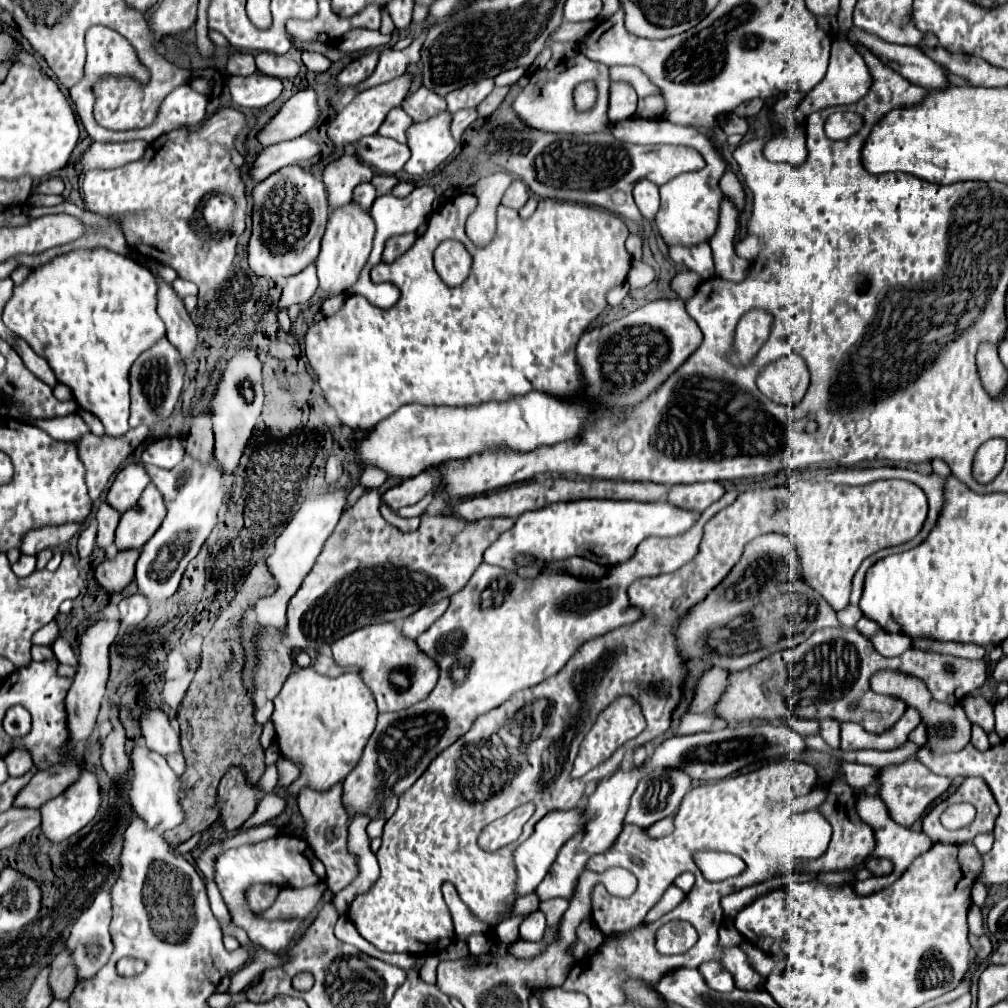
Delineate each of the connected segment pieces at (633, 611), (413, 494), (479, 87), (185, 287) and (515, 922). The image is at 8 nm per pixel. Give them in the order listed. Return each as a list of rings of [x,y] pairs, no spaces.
[[[482,562],[482,564],[478,566],[478,570],[474,572],[474,576],[470,578],[470,582],[468,582],[460,592],[456,592],[456,594],[450,596],[450,606],[448,606],[448,610],[446,610],[424,634],[420,634],[420,636],[416,638],[416,644],[420,646],[420,650],[424,650],[424,654],[428,654],[428,656],[440,666],[438,684],[436,684],[436,688],[430,692],[430,696],[428,696],[426,700],[422,700],[422,702],[418,702],[418,704],[414,704],[414,706],[410,706],[410,708],[406,708],[406,710],[402,710],[402,712],[378,714],[376,730],[374,730],[374,734],[370,736],[370,740],[368,740],[368,744],[366,744],[366,748],[364,748],[362,760],[358,762],[358,766],[350,772],[350,776],[348,776],[348,778],[344,780],[344,784],[342,784],[342,806],[346,806],[346,810],[350,812],[350,816],[364,814],[364,816],[368,816],[370,820],[378,820],[378,818],[390,820],[392,814],[396,812],[396,808],[398,808],[398,798],[400,798],[400,794],[404,794],[404,792],[422,776],[422,772],[426,772],[426,768],[430,766],[430,762],[432,762],[442,750],[446,750],[446,748],[448,748],[450,744],[454,744],[462,734],[466,734],[468,728],[472,726],[472,722],[474,722],[480,714],[484,714],[484,712],[488,712],[488,710],[500,706],[500,704],[506,702],[514,692],[524,690],[524,688],[530,688],[530,686],[536,686],[536,684],[540,684],[542,680],[554,676],[558,670],[562,670],[562,666],[570,660],[570,656],[572,656],[584,642],[588,642],[590,638],[602,636],[602,634],[606,634],[606,632],[610,632],[610,630],[614,630],[614,628],[620,628],[620,626],[626,626],[626,624],[632,624],[632,622],[636,622],[636,620],[640,620],[640,618],[642,618],[642,610],[636,608],[636,606],[632,606],[632,604],[628,602],[628,594],[626,594],[628,586],[630,586],[632,582],[634,582],[634,564],[624,564],[624,566],[618,564],[618,566],[610,568],[610,574],[604,576],[604,578],[600,578],[600,580],[582,580],[582,578],[574,578],[574,576],[566,576],[566,574],[562,574],[562,576],[546,576],[546,574],[540,574],[536,580],[524,580],[524,578],[516,576],[514,572],[508,572],[508,570],[502,570],[502,568],[498,568],[498,566],[490,566],[490,564]]]
[[[422,472],[418,474],[416,478],[408,478],[408,480],[402,480],[400,484],[388,488],[384,494],[382,494],[382,504],[386,504],[392,512],[398,512],[400,508],[404,506],[412,506],[416,504],[418,500],[422,500],[428,492],[436,490],[438,486],[438,478],[436,474],[432,472]]]
[[[482,78],[480,82],[472,82],[460,90],[454,90],[446,96],[448,110],[454,114],[462,108],[476,108],[490,92],[494,90],[494,78]]]
[[[176,278],[176,280],[172,282],[172,286],[174,286],[174,290],[176,290],[176,294],[178,294],[180,298],[184,298],[184,296],[188,296],[188,294],[192,294],[192,292],[198,292],[196,284],[192,284],[192,282],[184,280],[184,278]]]
[[[508,917],[501,921],[495,929],[497,940],[505,944],[514,943],[519,937],[519,926],[524,918],[526,917]]]

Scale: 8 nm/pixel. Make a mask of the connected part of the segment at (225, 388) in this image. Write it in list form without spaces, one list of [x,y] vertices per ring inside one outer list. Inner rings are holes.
[[[242,346],[234,352],[234,356],[226,362],[226,368],[220,376],[220,384],[216,394],[212,396],[212,422],[214,422],[214,436],[216,436],[216,458],[224,470],[226,476],[234,472],[242,458],[242,446],[248,446],[248,440],[252,436],[252,430],[256,426],[256,420],[262,412],[264,404],[264,390],[262,390],[262,362],[258,358],[256,348]]]

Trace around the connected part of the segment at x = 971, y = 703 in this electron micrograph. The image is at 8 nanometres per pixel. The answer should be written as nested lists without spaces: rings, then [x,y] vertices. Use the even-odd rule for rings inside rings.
[[[966,696],[964,698],[966,716],[972,722],[980,722],[980,726],[984,728],[986,734],[990,734],[994,730],[994,712],[992,712],[992,708],[994,706],[982,696]]]

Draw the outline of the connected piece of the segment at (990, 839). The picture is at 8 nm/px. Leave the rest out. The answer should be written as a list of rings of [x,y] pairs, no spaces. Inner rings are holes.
[[[978,834],[978,836],[972,840],[972,844],[976,846],[976,850],[978,850],[980,854],[986,854],[986,852],[992,848],[992,844],[994,844],[994,836],[992,836],[992,834]]]

